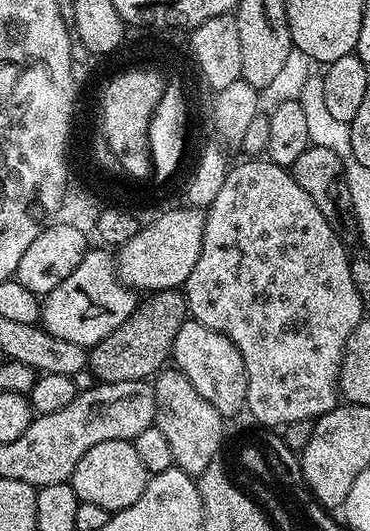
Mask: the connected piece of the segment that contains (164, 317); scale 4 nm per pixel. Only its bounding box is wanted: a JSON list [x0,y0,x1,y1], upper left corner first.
[88,289,188,383]

